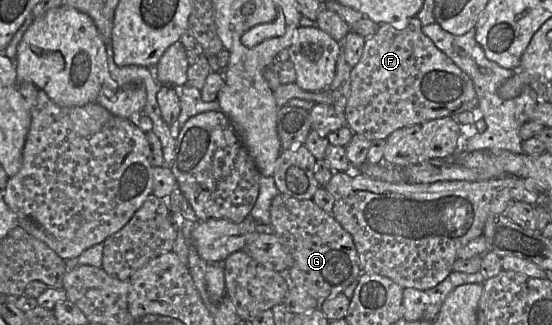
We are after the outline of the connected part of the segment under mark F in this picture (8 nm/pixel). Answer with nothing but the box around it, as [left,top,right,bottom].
[345,17,478,140]

